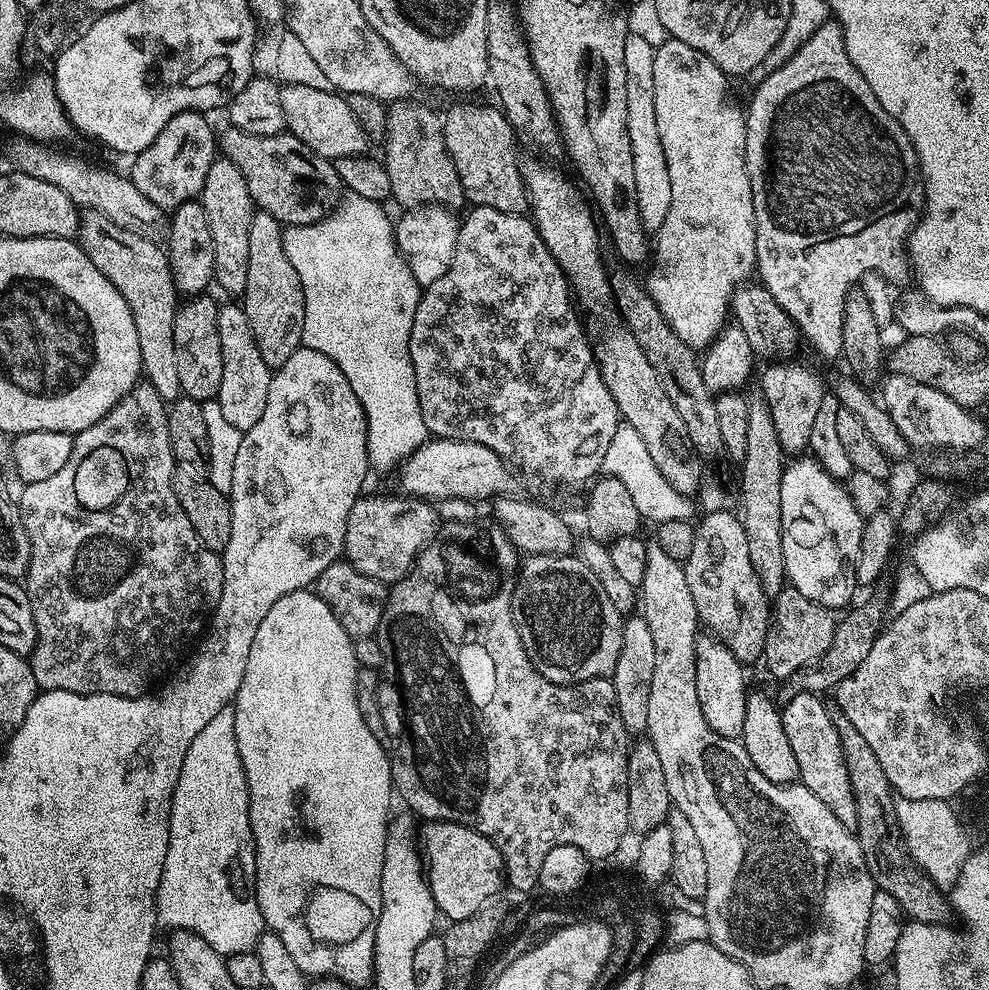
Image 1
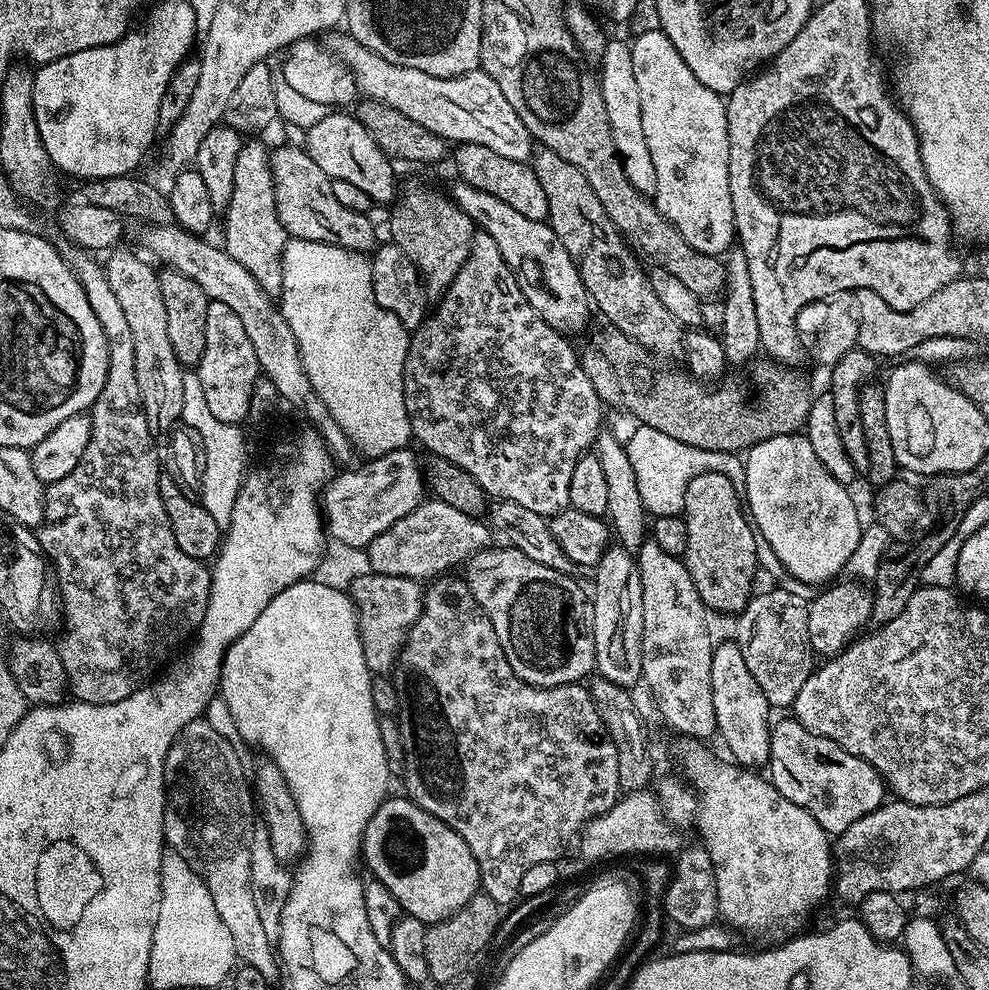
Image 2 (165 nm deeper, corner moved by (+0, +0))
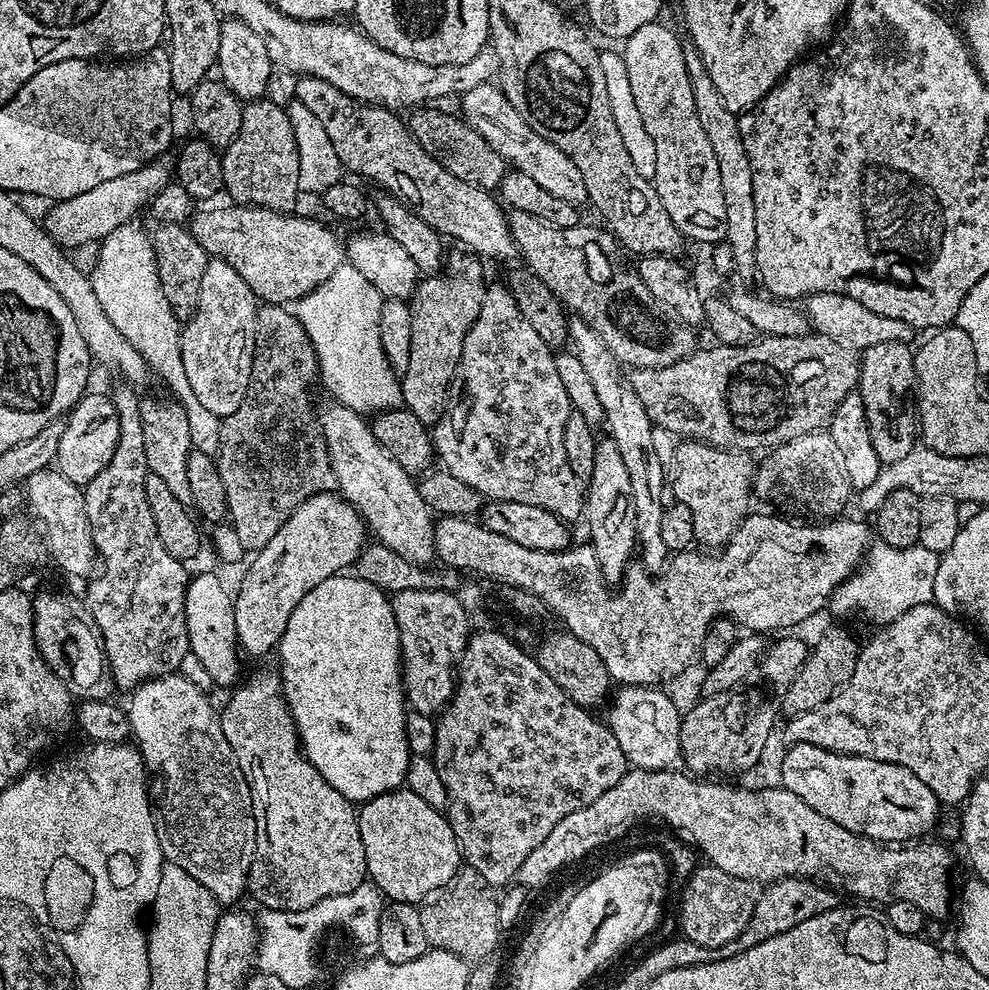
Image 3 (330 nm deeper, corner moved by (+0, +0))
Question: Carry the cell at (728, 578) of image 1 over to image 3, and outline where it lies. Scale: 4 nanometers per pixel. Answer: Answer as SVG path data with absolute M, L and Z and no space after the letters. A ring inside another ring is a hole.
M688 440L675 449L676 477L671 477L670 492L674 494L675 502L681 503L691 511L694 518L695 543L705 544L705 549L719 550L727 544L732 535L740 529L745 516L749 515L748 491L754 488L753 458L747 451L732 451L728 448L716 448L697 440Z

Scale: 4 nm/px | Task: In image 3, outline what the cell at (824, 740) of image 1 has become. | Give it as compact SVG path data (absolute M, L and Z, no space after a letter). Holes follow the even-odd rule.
M794 744L778 761L778 768L779 783L798 798L802 798L802 802L806 802L810 810L822 814L822 818L830 822L838 822L838 826L846 830L877 842L912 842L923 837L920 836L923 832L928 832L935 826L936 811L941 811L942 808L935 794L926 786L926 782L914 778L910 770L874 758L847 756L845 752L831 752L813 744Z

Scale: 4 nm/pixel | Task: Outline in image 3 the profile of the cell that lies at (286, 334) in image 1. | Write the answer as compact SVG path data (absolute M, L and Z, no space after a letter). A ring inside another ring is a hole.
M261 98L243 105L242 126L234 142L230 142L230 146L222 152L223 191L229 192L237 205L288 214L295 209L292 207L296 204L296 195L302 192L298 142L287 111L268 99Z

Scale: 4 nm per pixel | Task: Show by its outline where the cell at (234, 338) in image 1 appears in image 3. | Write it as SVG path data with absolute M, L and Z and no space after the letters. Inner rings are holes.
M209 259L206 274L202 274L200 301L180 334L180 353L186 378L190 382L190 393L219 418L234 414L234 410L242 406L242 398L248 389L252 355L256 345L257 307L256 295L250 290L250 286L246 286L246 282L242 282L242 274L238 274L238 270L234 270L234 266L230 266L225 260Z

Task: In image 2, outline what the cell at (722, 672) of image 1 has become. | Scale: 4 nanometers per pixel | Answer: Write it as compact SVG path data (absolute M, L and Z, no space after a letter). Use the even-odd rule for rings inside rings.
M652 538L645 539L644 543L639 547L638 559L640 562L640 573L642 574L642 602L644 606L644 675L643 683L648 683L650 691L656 695L656 704L660 707L660 712L664 715L666 723L670 724L676 731L686 738L708 738L708 736L717 731L716 725L716 710L714 708L714 690L712 689L712 651L714 647L714 639L712 640L712 632L708 629L708 612L710 613L709 605L700 596L698 586L694 582L694 578L690 574L688 565L684 563L679 555L667 553L656 541Z

